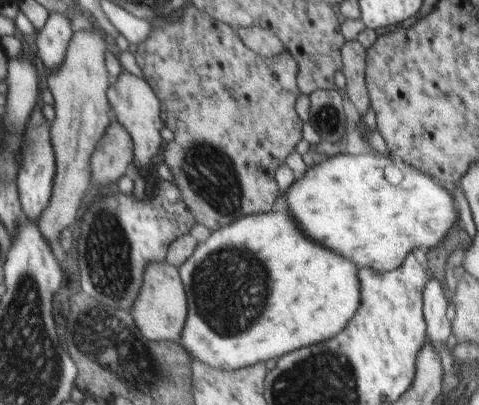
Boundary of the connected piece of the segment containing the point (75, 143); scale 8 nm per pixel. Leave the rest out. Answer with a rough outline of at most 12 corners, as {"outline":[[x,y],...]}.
{"outline":[[75,31],[49,73],[58,176],[42,233],[62,230],[90,186],[88,160],[112,120],[104,35]]}

